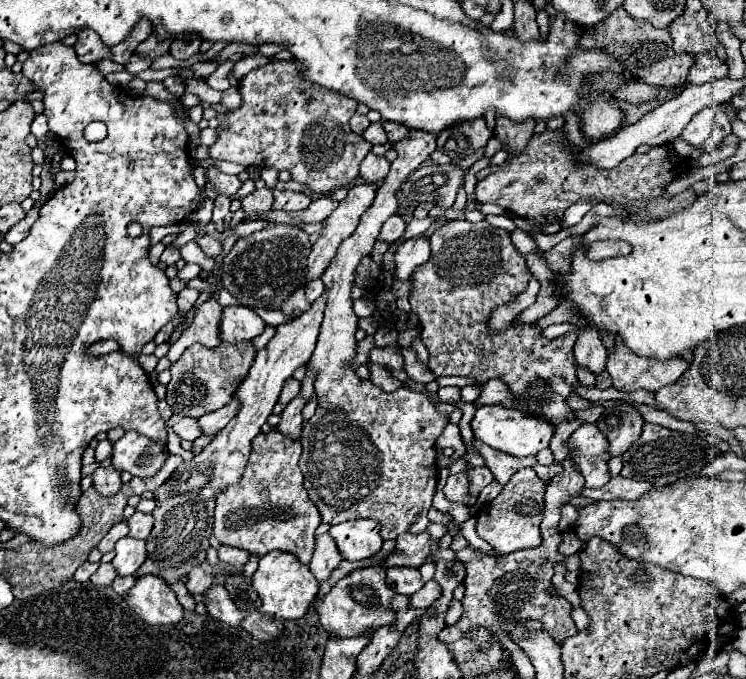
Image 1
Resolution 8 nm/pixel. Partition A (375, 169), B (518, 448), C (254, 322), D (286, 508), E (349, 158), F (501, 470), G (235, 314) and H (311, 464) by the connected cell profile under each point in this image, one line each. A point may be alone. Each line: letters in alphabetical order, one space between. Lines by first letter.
A
B
C G
D
E
F
H

